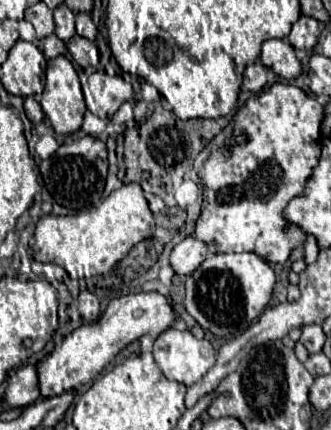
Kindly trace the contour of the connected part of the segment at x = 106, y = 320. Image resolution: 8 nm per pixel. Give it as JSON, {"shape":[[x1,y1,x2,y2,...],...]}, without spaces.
{"shape":[[141,292,111,300,101,320,79,326,63,340,63,346,55,348,51,354,39,360,37,376,41,398,57,396,65,390,77,390,81,384,89,384,123,346,139,340,145,334,159,336,163,330,173,326,173,322,175,314,171,302,159,292]]}

